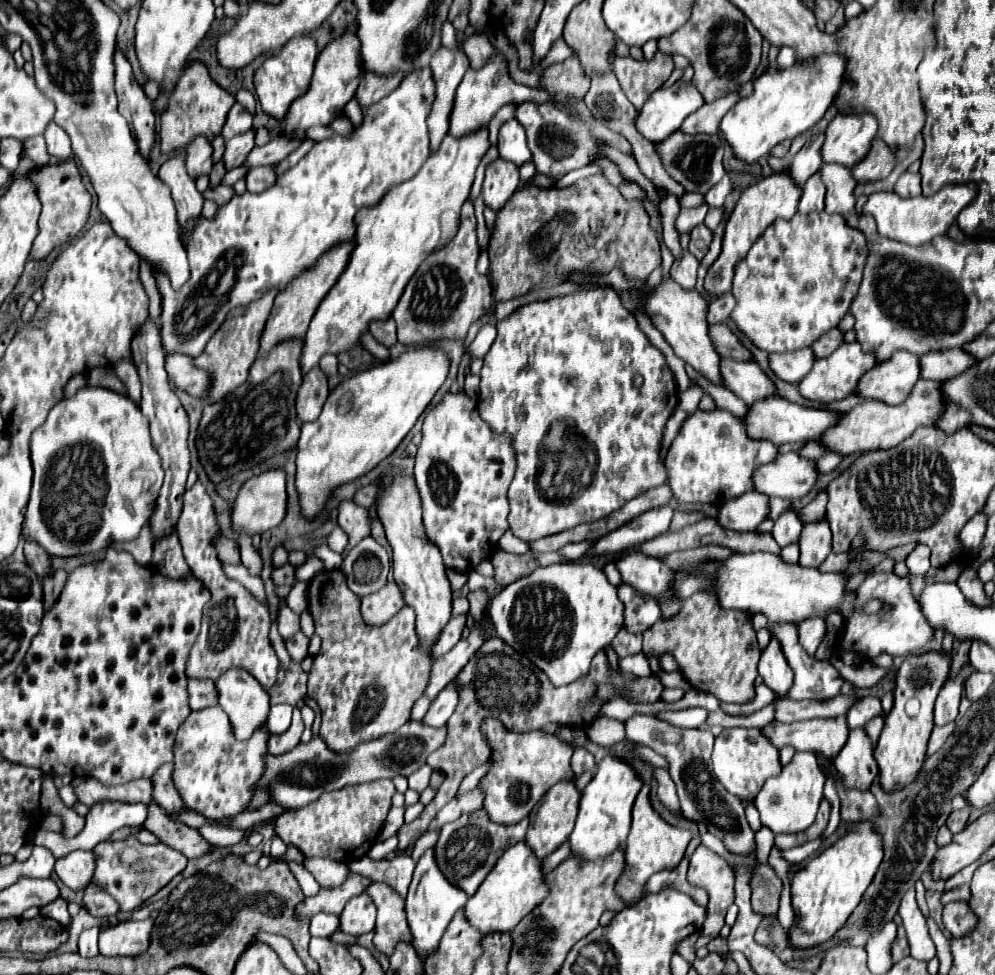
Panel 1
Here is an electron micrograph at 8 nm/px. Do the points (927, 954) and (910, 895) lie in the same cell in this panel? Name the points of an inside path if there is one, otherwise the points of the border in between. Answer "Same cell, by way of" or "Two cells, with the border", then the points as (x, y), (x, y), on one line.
Same cell, by way of (909, 922)

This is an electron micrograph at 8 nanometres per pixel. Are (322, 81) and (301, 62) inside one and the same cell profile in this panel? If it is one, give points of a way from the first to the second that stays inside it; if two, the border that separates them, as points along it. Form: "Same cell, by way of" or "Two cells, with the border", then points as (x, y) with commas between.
Two cells, with the border (280, 124), (283, 122), (285, 115), (287, 115), (289, 107), (308, 91), (318, 52)

